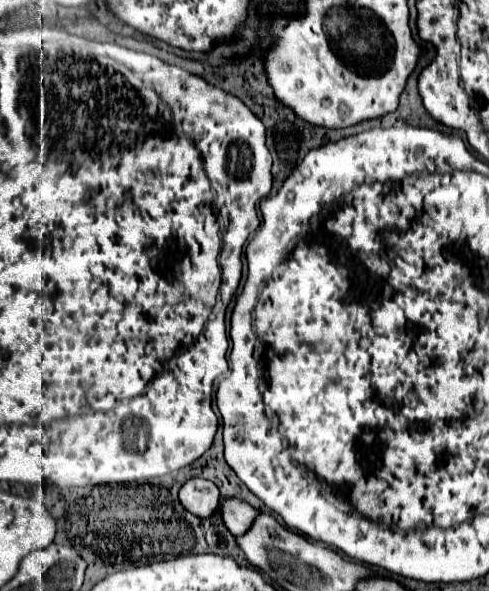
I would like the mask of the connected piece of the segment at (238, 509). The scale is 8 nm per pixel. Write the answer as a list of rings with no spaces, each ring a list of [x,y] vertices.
[[[221,498],[219,514],[223,518],[225,528],[229,528],[229,532],[233,536],[241,536],[245,532],[245,528],[249,528],[251,522],[255,520],[257,510],[243,500],[225,500],[225,498]]]

